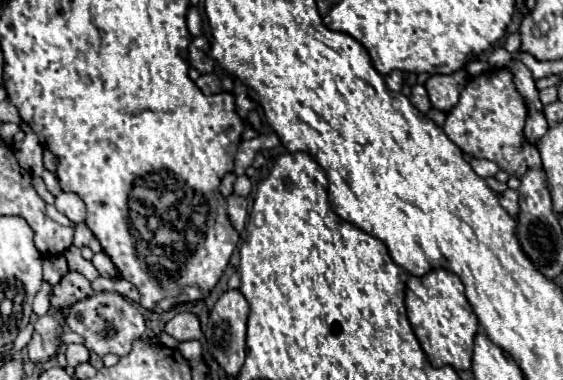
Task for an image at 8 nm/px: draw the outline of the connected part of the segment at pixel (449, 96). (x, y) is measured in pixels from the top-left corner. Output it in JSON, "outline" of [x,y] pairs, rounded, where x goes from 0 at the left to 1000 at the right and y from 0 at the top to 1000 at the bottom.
{"outline":[[[810,187],[803,197],[767,197],[757,213],[757,239],[767,266],[767,282],[782,292],[799,292],[817,255],[817,224],[831,208],[831,192]]]}

